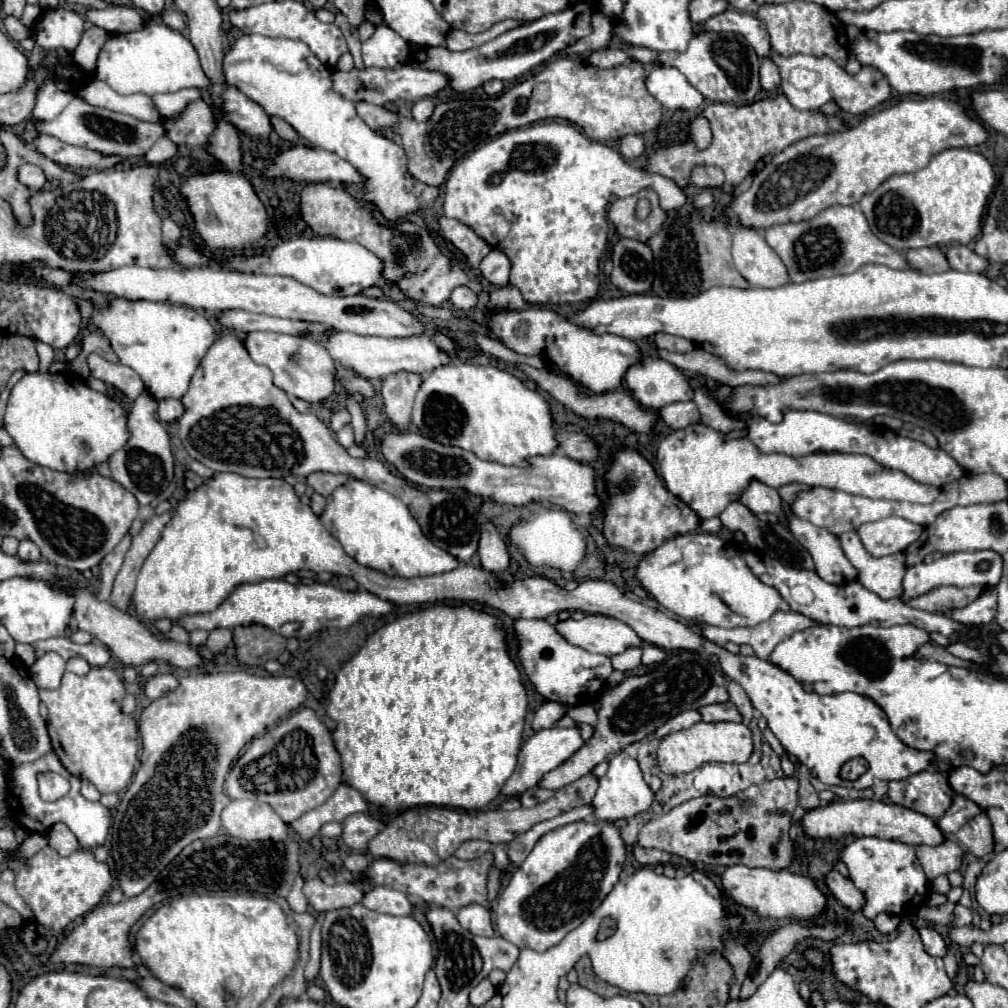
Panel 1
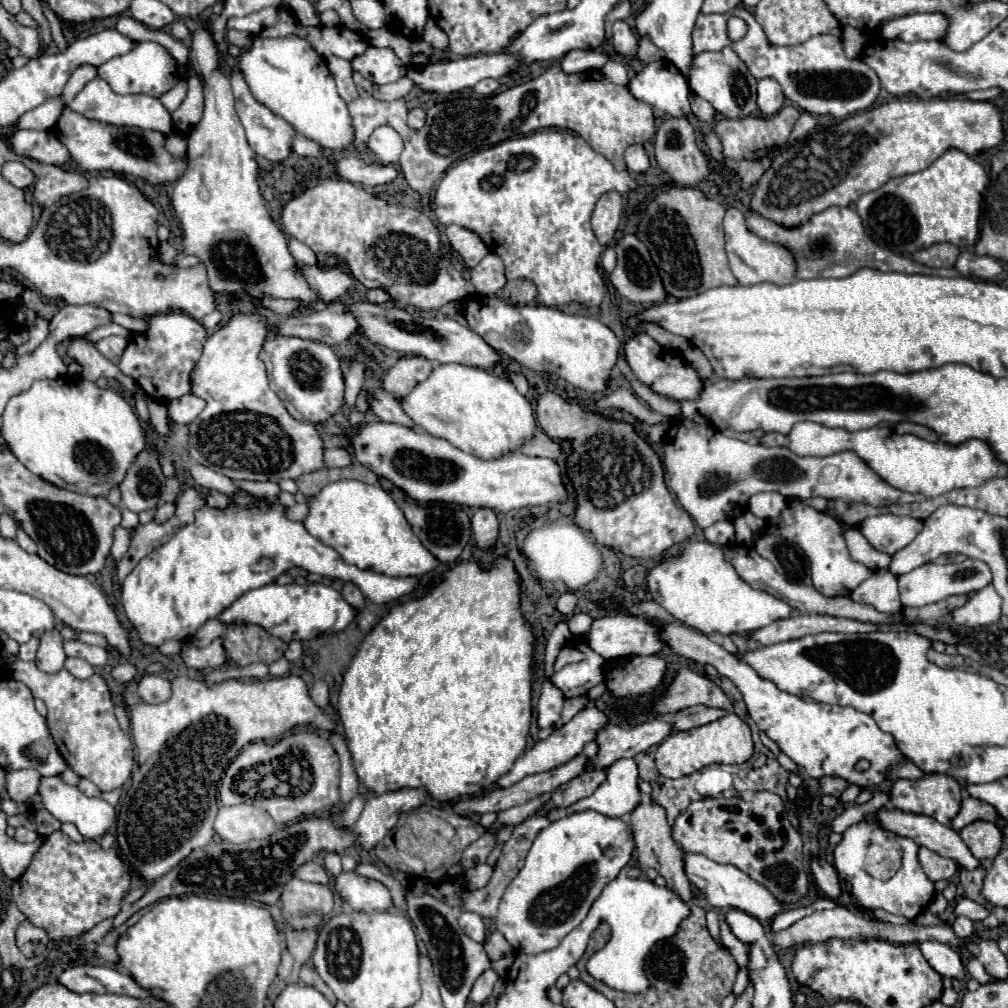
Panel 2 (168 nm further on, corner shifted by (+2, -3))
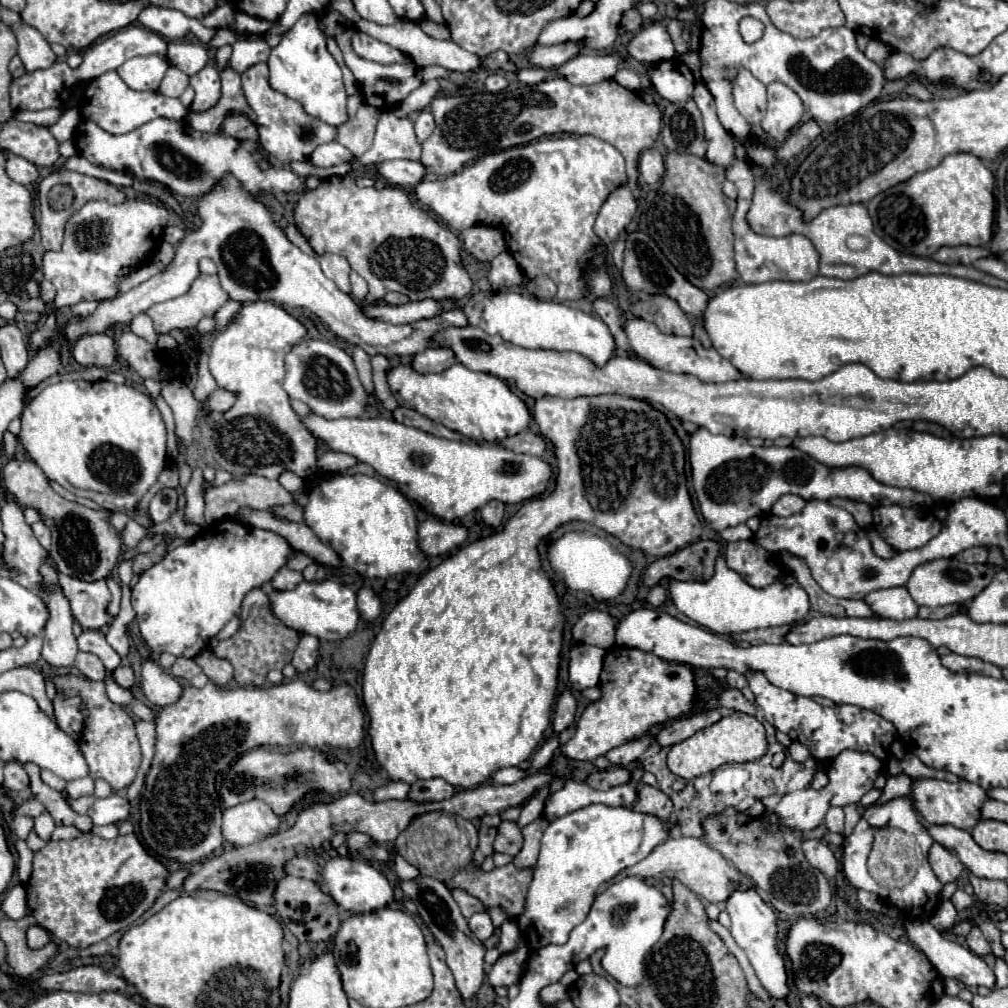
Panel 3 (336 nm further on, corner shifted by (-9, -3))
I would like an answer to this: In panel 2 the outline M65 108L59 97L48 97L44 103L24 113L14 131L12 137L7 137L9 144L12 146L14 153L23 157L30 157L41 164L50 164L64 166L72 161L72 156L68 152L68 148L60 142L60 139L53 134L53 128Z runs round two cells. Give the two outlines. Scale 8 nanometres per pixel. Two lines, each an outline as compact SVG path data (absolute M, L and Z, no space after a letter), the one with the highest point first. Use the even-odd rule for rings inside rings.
M48 97L44 103L24 113L16 128L22 130L50 131L58 122L58 119L65 108L59 97Z
M14 129L16 133L7 137L14 153L30 157L41 164L64 166L72 161L68 148L50 131Z

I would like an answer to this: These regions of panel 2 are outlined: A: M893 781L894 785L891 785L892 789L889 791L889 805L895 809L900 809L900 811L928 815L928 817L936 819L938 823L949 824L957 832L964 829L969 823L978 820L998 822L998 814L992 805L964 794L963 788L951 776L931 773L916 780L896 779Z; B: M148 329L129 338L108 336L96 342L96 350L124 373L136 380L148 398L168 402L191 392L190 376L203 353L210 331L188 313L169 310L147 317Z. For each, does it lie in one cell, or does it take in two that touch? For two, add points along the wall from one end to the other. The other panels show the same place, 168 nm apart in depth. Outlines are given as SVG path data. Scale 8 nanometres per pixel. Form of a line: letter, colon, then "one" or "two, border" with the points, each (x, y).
A: two, border (964, 794), (956, 814), (949, 823)
B: two, border (127, 338), (121, 352), (117, 365)

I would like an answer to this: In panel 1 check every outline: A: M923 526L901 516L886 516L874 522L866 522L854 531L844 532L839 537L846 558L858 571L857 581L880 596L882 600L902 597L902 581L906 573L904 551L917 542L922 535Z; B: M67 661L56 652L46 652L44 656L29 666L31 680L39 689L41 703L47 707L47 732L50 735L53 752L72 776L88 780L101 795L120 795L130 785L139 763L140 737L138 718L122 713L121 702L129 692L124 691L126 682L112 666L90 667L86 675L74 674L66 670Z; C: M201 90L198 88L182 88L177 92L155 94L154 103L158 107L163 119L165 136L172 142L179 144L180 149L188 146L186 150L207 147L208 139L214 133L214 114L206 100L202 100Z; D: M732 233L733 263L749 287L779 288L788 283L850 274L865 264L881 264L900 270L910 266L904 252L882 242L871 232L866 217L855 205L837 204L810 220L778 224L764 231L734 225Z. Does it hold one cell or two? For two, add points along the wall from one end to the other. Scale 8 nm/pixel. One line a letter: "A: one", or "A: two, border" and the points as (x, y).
A: two, border (858, 531), (857, 534), (863, 547), (876, 557), (897, 551), (903, 552)
B: two, border (66, 670), (61, 675), (58, 687), (54, 689), (38, 688)
C: two, border (200, 97), (190, 101), (172, 117), (163, 119)
D: two, border (763, 231), (762, 234), (765, 242), (785, 266), (791, 282)

